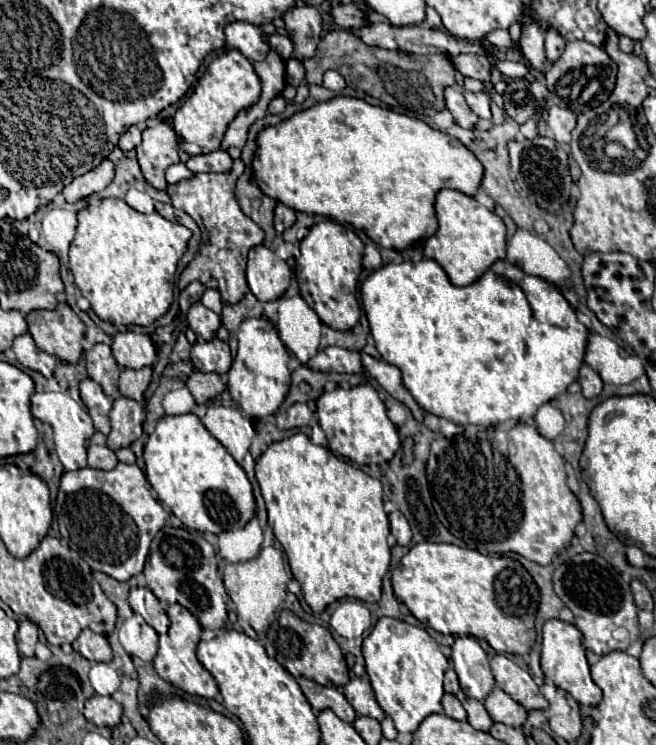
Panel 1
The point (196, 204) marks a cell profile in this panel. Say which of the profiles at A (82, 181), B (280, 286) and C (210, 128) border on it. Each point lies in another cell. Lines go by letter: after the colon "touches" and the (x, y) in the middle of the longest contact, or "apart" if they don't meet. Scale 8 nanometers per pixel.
A: apart
B: touches (245, 265)
C: apart

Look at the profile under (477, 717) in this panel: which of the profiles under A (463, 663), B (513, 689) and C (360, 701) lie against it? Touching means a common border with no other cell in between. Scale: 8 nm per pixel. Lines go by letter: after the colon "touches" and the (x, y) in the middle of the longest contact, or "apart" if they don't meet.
A: touches (475, 698)
B: apart
C: apart

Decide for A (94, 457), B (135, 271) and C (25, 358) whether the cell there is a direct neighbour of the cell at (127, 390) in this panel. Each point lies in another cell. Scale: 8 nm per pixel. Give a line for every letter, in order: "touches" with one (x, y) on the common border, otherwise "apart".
A: apart
B: apart
C: apart

